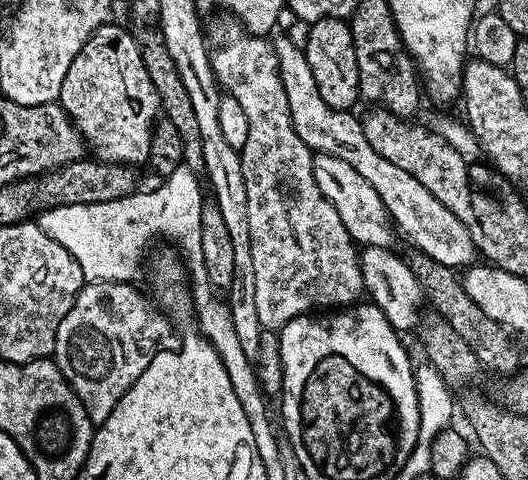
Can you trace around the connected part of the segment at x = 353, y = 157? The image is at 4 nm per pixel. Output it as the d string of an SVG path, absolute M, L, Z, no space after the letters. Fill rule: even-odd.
M279 36L276 39L274 37L271 43L275 48L280 78L287 94L287 100L289 100L292 124L299 134L299 138L312 151L345 160L345 164L350 164L360 176L365 176L365 180L369 180L369 184L373 184L377 196L381 196L396 231L402 237L404 234L412 242L410 245L414 249L420 250L422 254L433 260L437 260L437 264L445 264L452 268L466 268L472 265L476 261L477 251L473 244L473 236L469 236L465 224L461 224L461 220L457 220L457 216L453 216L453 212L449 212L449 208L445 208L445 204L441 204L441 200L437 200L437 196L433 196L433 192L429 192L429 188L425 188L425 184L413 180L413 176L409 176L409 172L397 168L397 164L391 163L390 160L385 160L385 156L381 156L381 152L373 152L373 144L369 144L369 140L365 140L363 123L358 117L354 118L354 113L329 108L325 100L322 99L321 92L318 91L317 82L310 71L306 51L300 45L298 47L285 36Z

